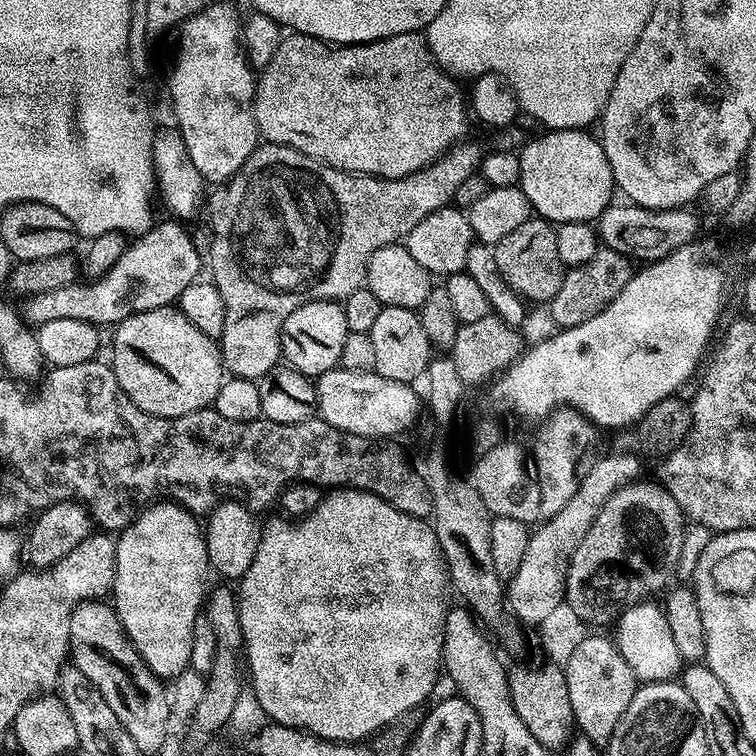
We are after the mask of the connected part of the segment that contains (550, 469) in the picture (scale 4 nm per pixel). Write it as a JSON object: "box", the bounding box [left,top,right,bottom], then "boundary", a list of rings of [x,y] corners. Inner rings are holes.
{"box":[530,410,598,518],"boundary":[[[575,410],[553,412],[544,426],[545,428],[537,434],[532,448],[530,444],[530,464],[534,469],[540,491],[541,517],[549,518],[558,514],[562,506],[566,506],[566,502],[574,498],[574,492],[578,490],[582,475],[580,459],[587,454],[588,447],[591,446],[592,439],[598,435],[598,432],[591,421]]]}

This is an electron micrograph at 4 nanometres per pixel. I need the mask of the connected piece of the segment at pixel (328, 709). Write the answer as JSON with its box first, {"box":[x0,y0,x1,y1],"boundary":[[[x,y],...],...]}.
{"box":[238,488,450,740],"boundary":[[[337,488],[329,491],[321,499],[318,510],[305,517],[303,522],[279,519],[261,531],[258,554],[254,556],[250,570],[246,570],[246,574],[238,581],[243,648],[247,671],[252,671],[252,692],[271,723],[301,728],[304,732],[321,736],[323,740],[366,740],[412,708],[420,708],[423,700],[435,690],[436,679],[442,676],[444,615],[450,607],[450,583],[447,563],[435,530],[427,519],[406,514],[374,493],[363,492],[357,488]]]}

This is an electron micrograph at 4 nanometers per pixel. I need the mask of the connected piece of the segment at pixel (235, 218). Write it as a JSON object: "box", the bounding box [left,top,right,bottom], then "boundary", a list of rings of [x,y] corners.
{"box":[206,142,474,381],"boundary":[[[267,142],[257,146],[250,154],[250,158],[246,158],[244,165],[232,175],[231,180],[223,186],[217,187],[220,189],[212,197],[209,195],[206,200],[208,216],[212,219],[212,245],[208,248],[208,254],[206,250],[206,268],[212,271],[210,279],[218,286],[218,294],[222,294],[222,302],[226,302],[226,326],[218,337],[220,355],[225,369],[233,377],[241,380],[259,381],[261,376],[265,376],[271,368],[275,368],[281,363],[282,322],[286,322],[286,318],[290,318],[290,314],[294,314],[294,310],[298,310],[298,306],[311,300],[343,302],[347,296],[354,294],[354,290],[365,287],[370,266],[370,254],[374,254],[374,250],[378,250],[382,246],[401,243],[408,237],[410,230],[414,230],[414,226],[418,226],[418,222],[422,222],[422,218],[434,214],[434,210],[449,207],[455,201],[452,199],[455,198],[456,191],[463,186],[464,179],[471,172],[473,175],[474,172],[474,160],[472,164],[471,158],[462,149],[463,147],[454,146],[447,154],[437,158],[433,164],[414,174],[403,176],[397,180],[384,180],[380,176],[357,176],[355,172],[343,172],[337,168],[331,168],[290,146]]]}

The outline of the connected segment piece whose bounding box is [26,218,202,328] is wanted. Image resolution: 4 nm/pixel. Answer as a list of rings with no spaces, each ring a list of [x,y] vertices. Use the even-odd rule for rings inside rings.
[[[169,219],[158,225],[155,223],[141,233],[133,245],[127,245],[118,262],[98,280],[85,284],[76,282],[70,287],[31,297],[27,301],[27,317],[32,317],[33,323],[38,326],[54,318],[70,318],[106,328],[108,324],[120,324],[134,313],[166,308],[179,301],[182,292],[201,273],[202,254],[201,251],[199,254],[191,236],[181,225],[183,223]]]

